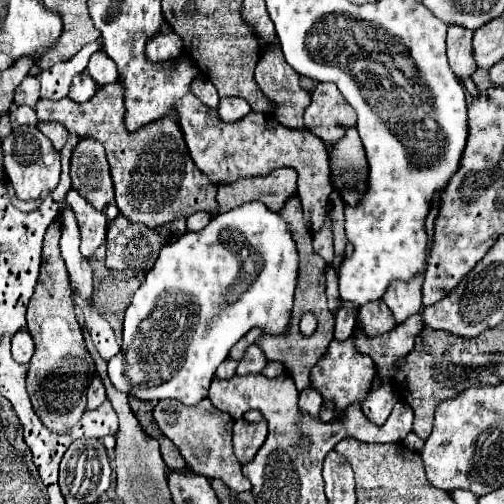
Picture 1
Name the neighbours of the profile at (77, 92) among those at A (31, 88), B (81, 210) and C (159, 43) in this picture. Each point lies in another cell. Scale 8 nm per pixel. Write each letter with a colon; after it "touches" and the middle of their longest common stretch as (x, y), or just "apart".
A: apart
B: apart
C: apart

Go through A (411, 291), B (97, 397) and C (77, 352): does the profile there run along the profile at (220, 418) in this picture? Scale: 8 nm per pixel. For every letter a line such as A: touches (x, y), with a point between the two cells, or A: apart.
A: apart
B: apart
C: apart

